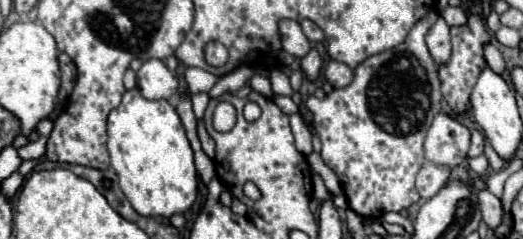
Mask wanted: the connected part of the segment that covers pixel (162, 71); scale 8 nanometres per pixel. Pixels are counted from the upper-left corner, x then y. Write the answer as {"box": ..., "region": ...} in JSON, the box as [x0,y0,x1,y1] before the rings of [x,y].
{"box":[137,60,177,100],"region":[[[147,60],[137,70],[137,88],[147,100],[161,100],[171,98],[177,92],[177,78],[169,68],[163,64],[163,60]]]}

